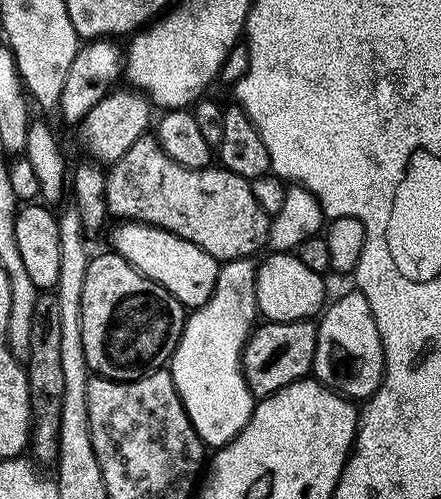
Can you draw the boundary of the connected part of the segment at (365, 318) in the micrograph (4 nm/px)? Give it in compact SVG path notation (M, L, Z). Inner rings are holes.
M359 289L351 291L350 296L357 300L357 304L348 304L347 298L342 296L336 304L329 303L323 313L324 328L322 324L316 334L314 376L320 383L335 388L340 395L364 402L384 381L384 347L378 326L372 323L370 304L363 300L364 295Z

